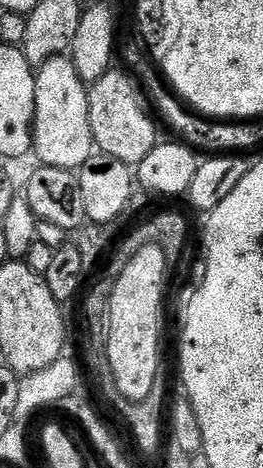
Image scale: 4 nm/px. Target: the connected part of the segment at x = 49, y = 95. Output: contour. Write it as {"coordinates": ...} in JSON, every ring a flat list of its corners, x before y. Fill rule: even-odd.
{"coordinates":[[57,55,36,68,35,117,33,118,33,151,46,167,62,167,68,171,80,169,95,153,91,121,89,120,89,92,85,80,79,77,72,58]]}

